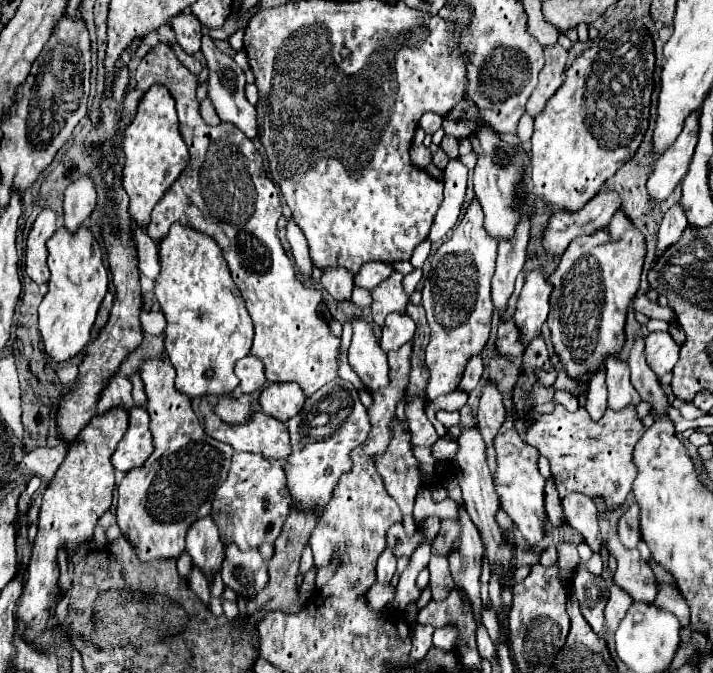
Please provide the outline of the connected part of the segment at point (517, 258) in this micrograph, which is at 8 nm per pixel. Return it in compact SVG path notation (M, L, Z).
M525 221L523 225L519 225L519 229L515 231L515 237L511 241L499 243L497 269L491 277L491 301L493 301L495 311L499 313L499 319L503 319L503 313L507 311L507 301L513 295L515 277L523 269L523 263L525 263L529 227L531 227L531 223Z

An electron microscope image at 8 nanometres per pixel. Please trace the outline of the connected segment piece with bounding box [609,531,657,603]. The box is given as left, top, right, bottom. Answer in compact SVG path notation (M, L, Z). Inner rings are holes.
M611 531L609 537L609 553L617 559L617 571L615 571L615 585L625 589L633 601L645 601L653 603L657 597L657 579L649 567L639 557L639 551L629 551L619 543L617 531Z

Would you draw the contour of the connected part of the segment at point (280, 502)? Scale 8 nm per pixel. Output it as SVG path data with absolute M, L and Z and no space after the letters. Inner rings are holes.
M235 453L231 457L231 469L227 473L227 479L215 491L211 503L211 517L219 527L221 541L225 545L233 543L239 549L257 549L261 543L275 543L289 513L291 513L291 495L287 493L285 471L279 465L279 461L259 457L259 453Z

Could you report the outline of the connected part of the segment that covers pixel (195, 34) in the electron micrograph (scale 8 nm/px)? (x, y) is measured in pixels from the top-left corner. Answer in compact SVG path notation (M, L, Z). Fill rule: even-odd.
M181 13L179 17L173 17L171 19L171 29L175 31L179 47L187 55L195 55L201 49L203 27L199 25L199 21L195 21L195 17L191 17L191 13Z

